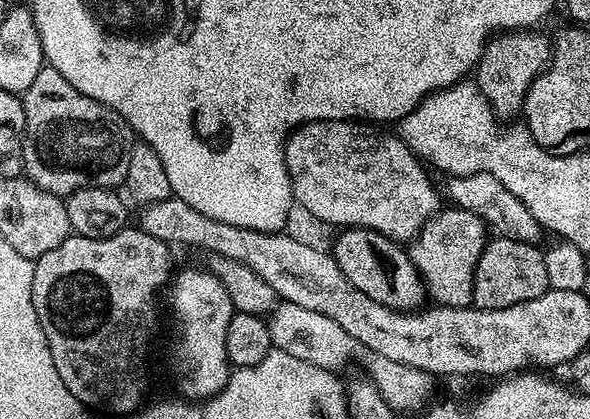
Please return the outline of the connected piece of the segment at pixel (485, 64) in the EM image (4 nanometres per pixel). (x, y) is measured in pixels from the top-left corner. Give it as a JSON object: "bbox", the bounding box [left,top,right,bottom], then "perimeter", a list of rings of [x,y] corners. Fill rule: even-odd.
{"bbox":[475,30,551,121],"perimeter":[[[521,30],[516,34],[497,34],[485,46],[475,69],[477,89],[489,99],[494,116],[502,121],[520,117],[525,106],[525,95],[540,72],[551,60],[550,37],[540,36],[537,30]],[[505,119],[505,120],[504,120]]]}

